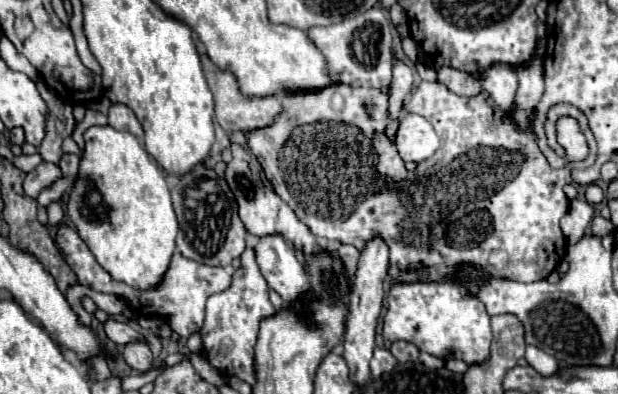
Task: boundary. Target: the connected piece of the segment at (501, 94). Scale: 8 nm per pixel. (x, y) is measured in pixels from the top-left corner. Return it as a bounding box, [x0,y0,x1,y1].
[481,65,517,111]

